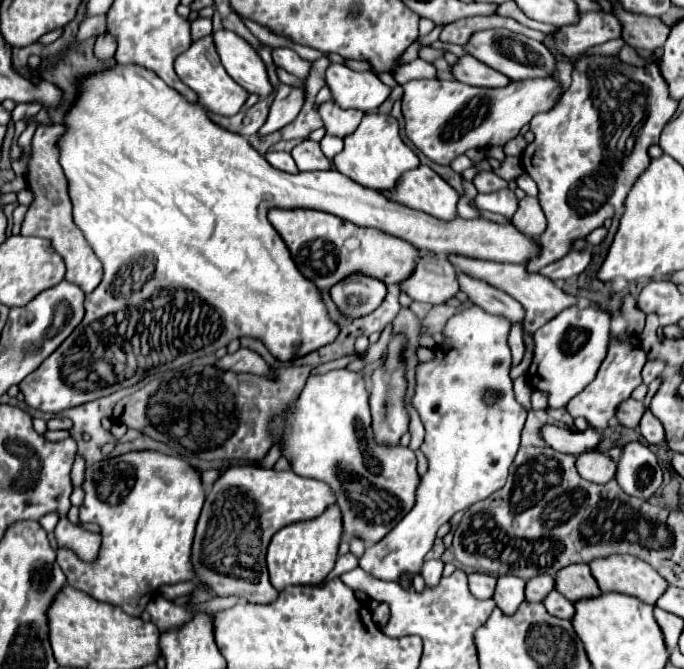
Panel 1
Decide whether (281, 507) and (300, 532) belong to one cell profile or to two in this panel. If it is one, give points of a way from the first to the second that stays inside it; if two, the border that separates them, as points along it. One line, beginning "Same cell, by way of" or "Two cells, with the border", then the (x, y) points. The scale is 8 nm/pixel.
Two cells, with the border (272, 540), (272, 537), (280, 529), (300, 521), (314, 520), (322, 515)

